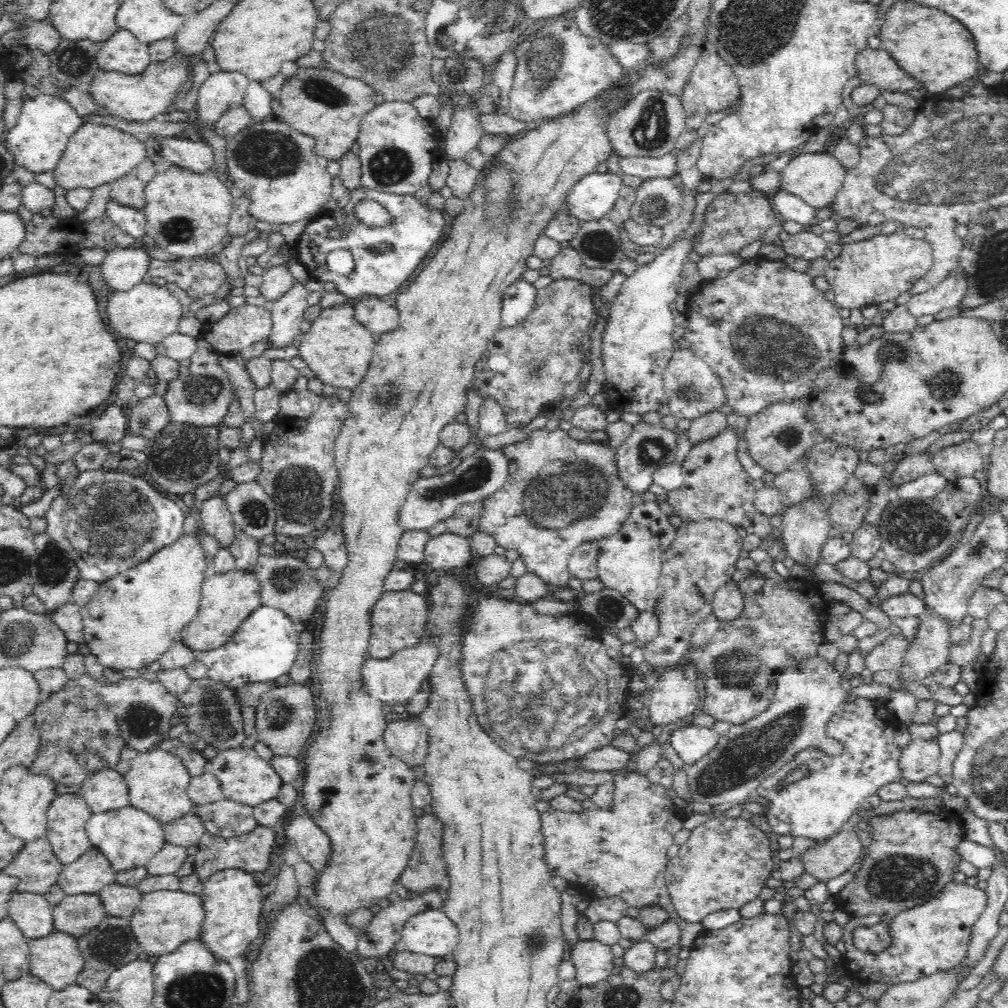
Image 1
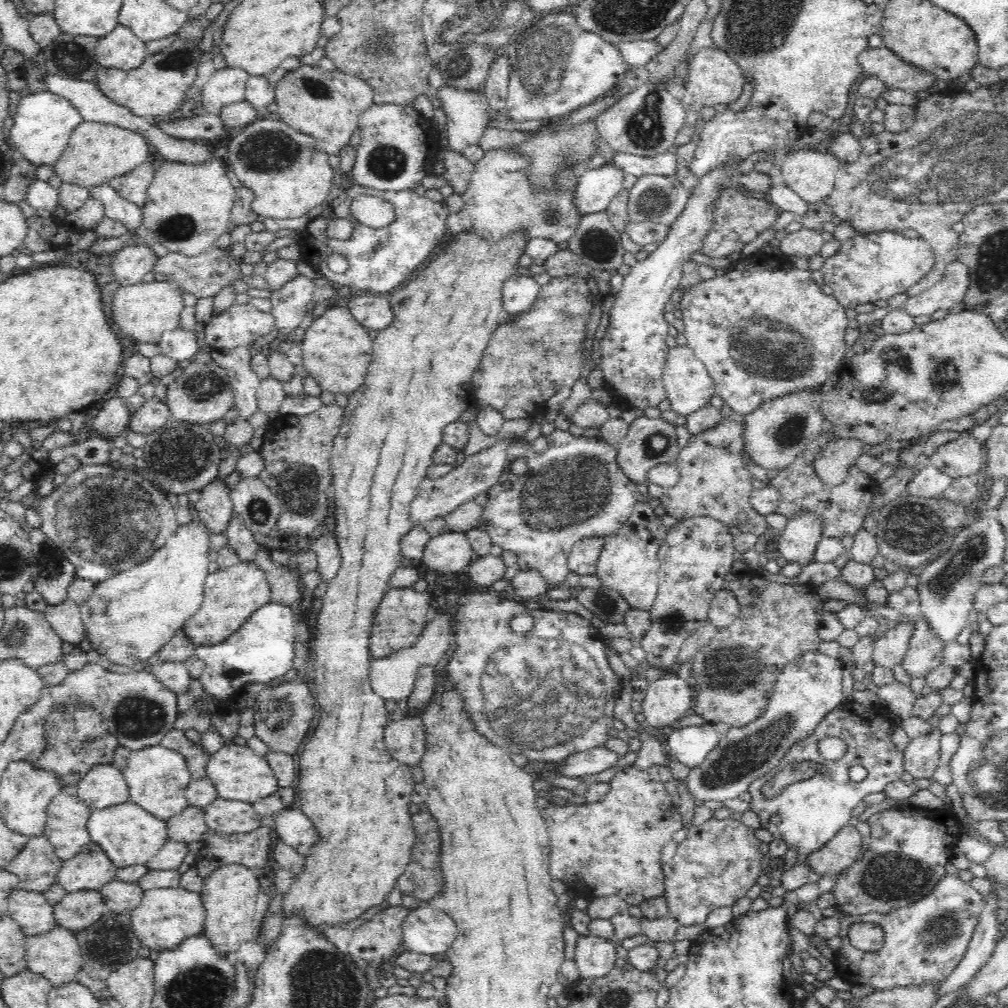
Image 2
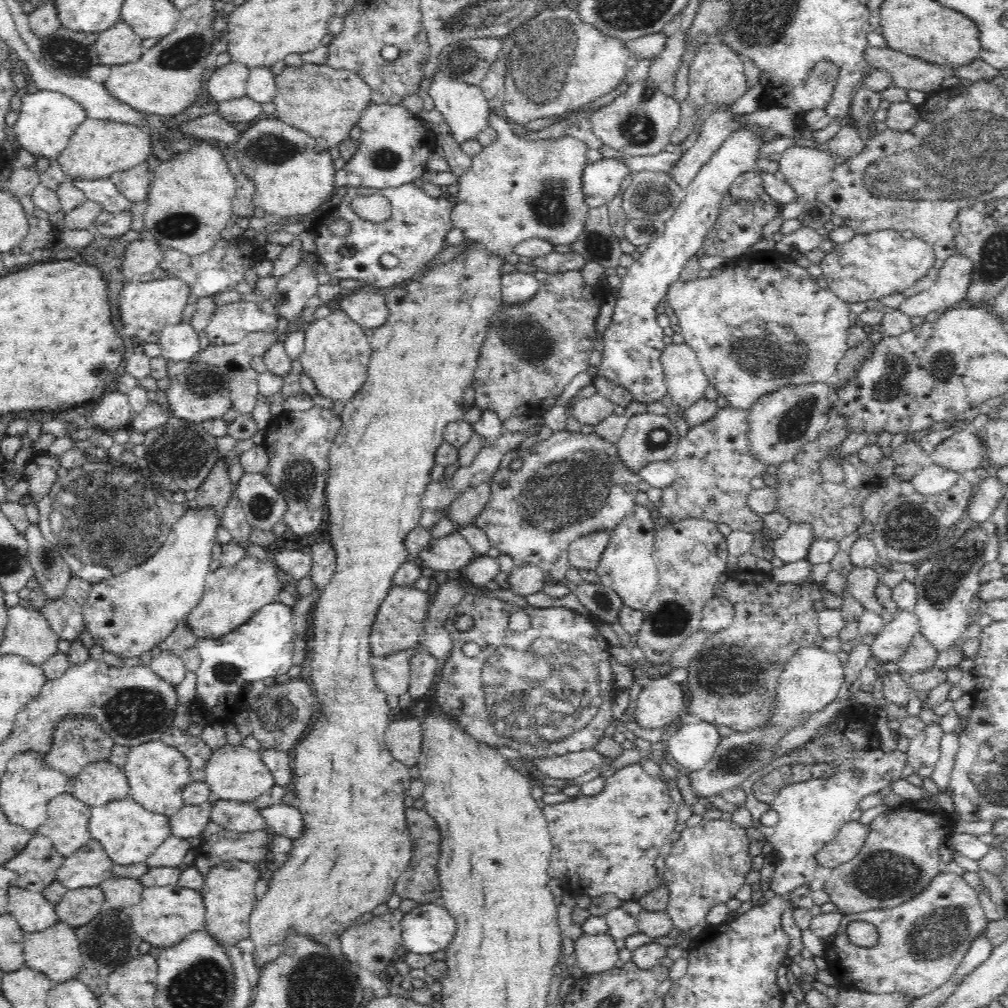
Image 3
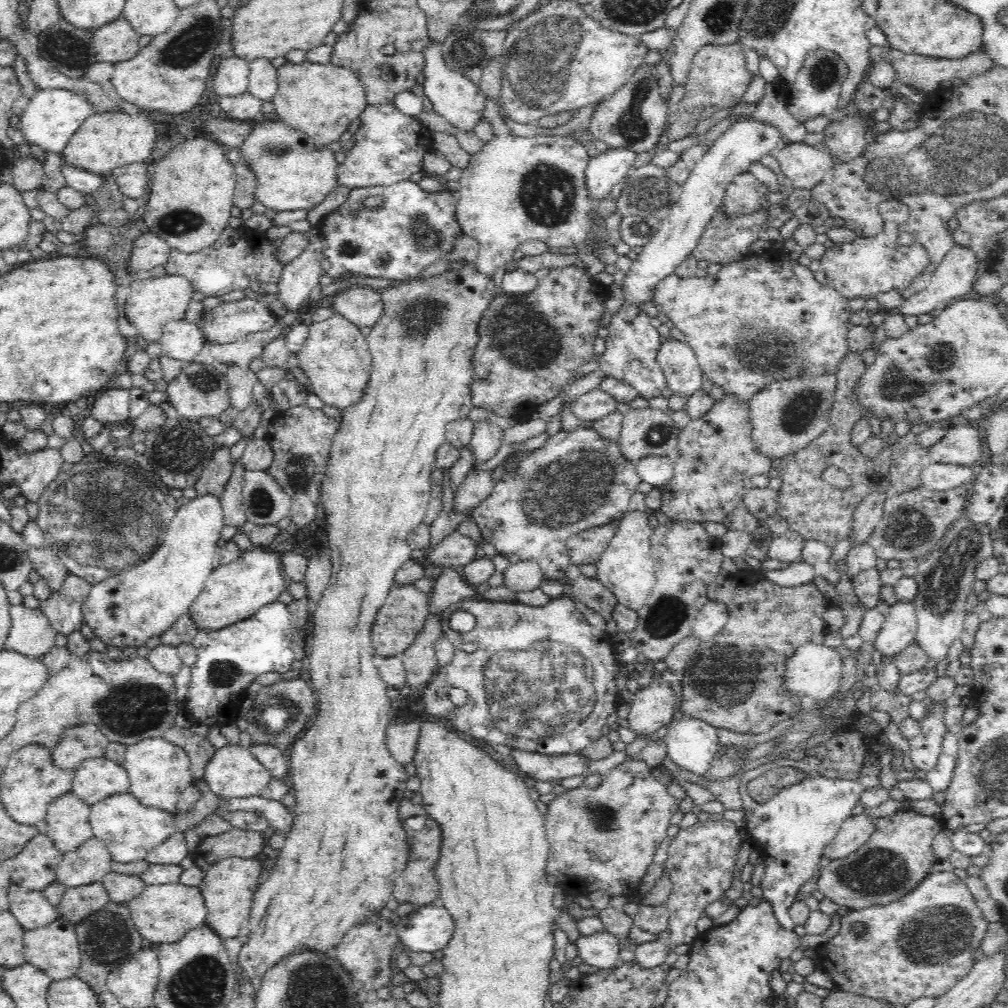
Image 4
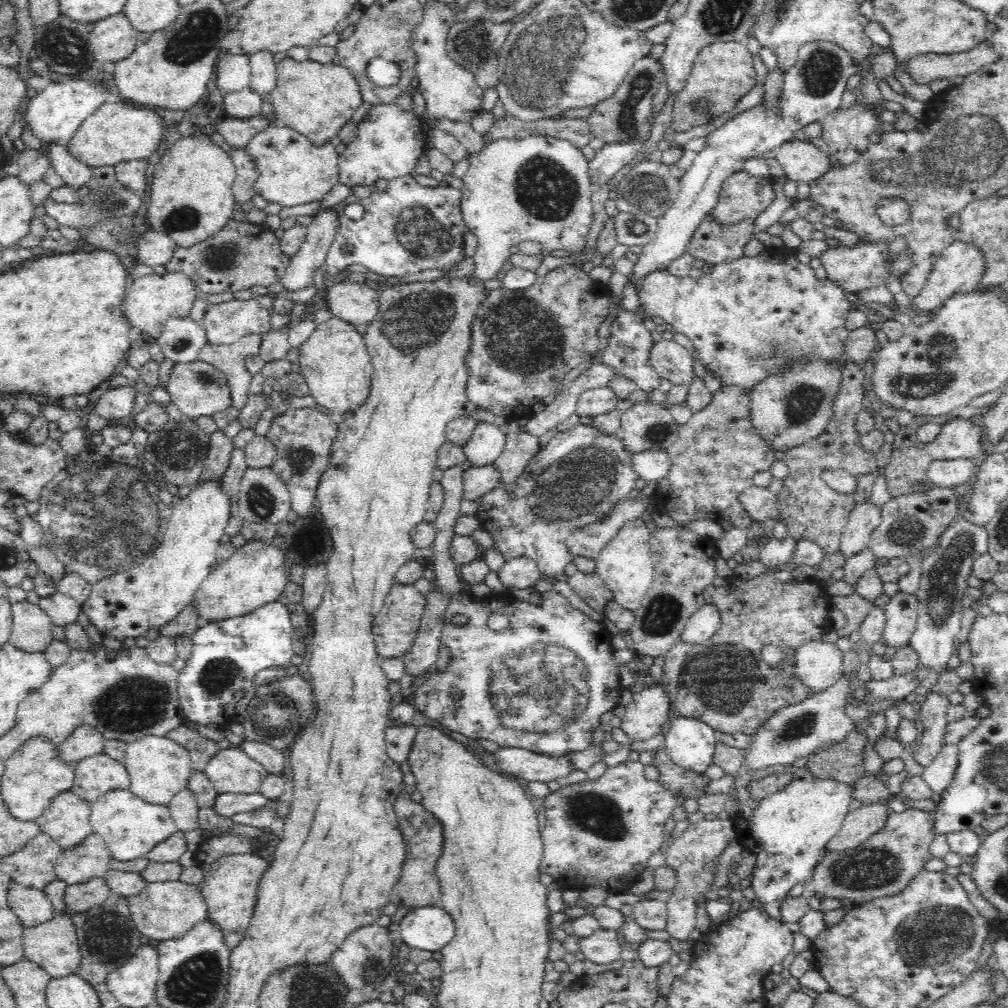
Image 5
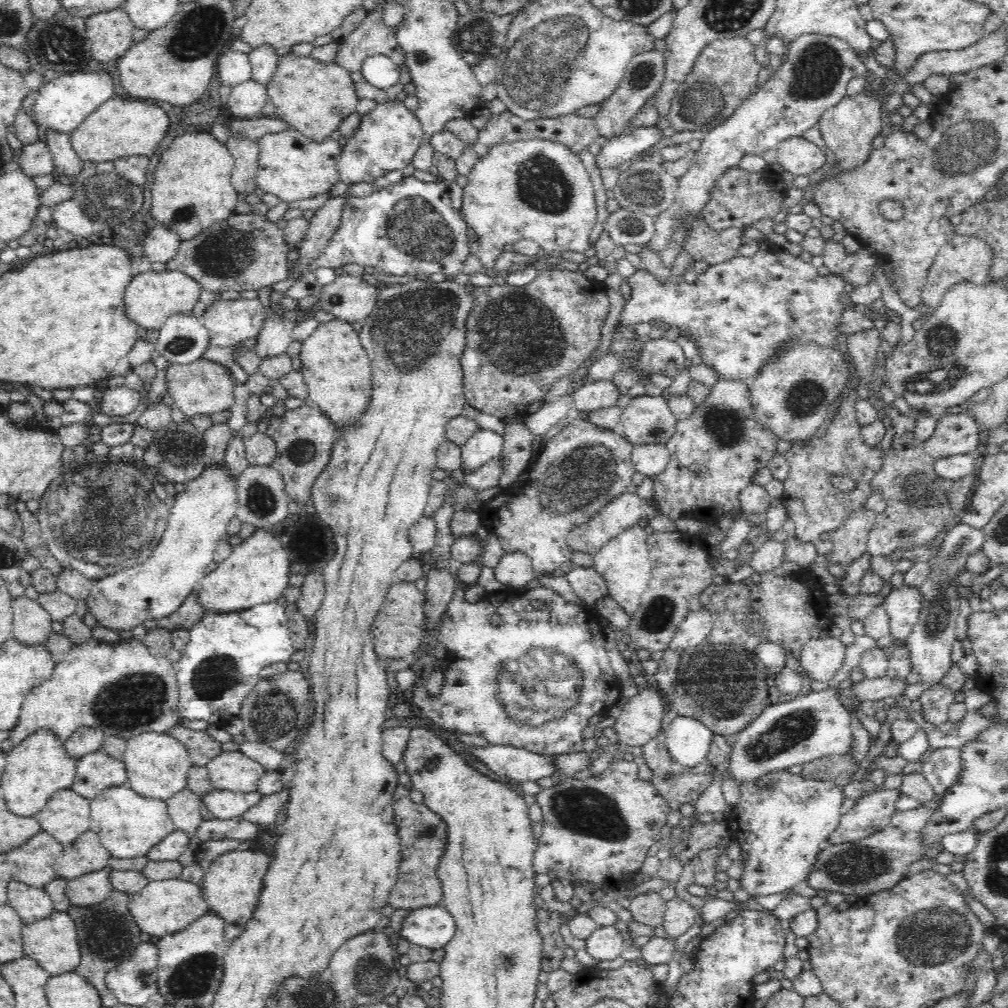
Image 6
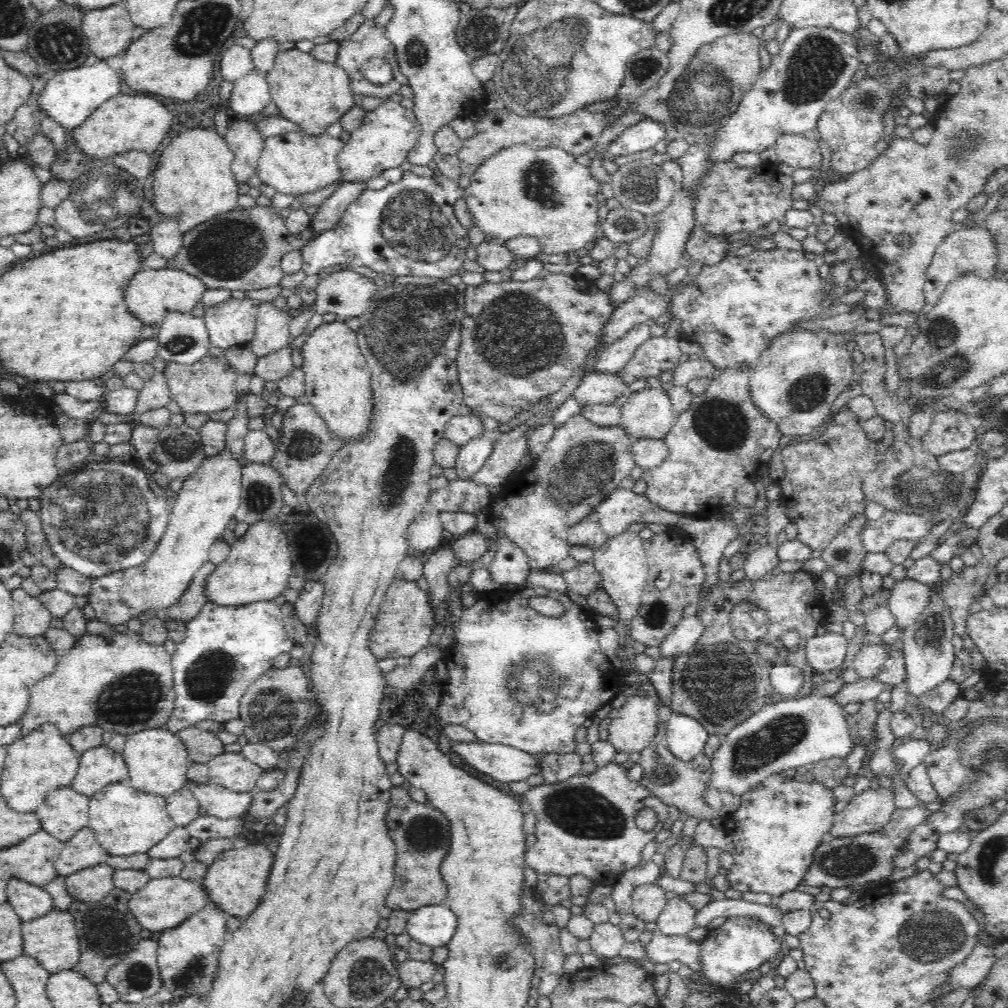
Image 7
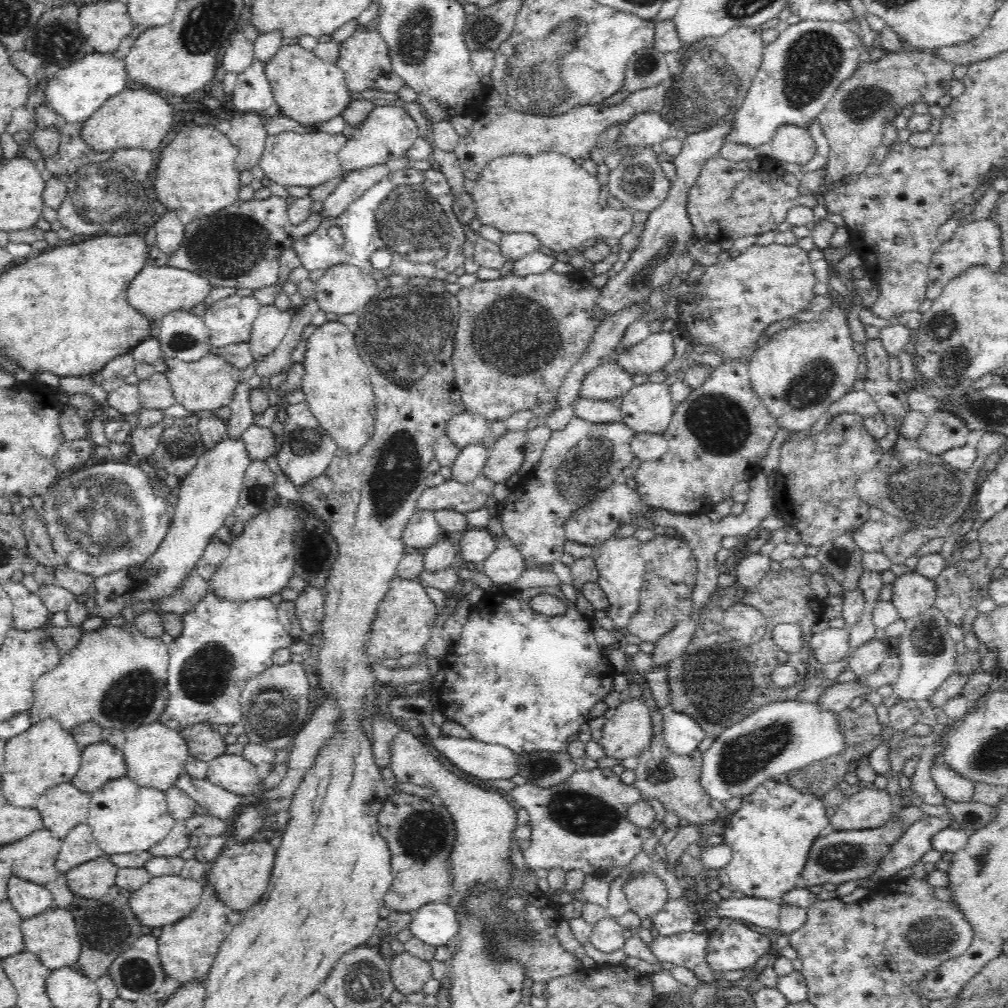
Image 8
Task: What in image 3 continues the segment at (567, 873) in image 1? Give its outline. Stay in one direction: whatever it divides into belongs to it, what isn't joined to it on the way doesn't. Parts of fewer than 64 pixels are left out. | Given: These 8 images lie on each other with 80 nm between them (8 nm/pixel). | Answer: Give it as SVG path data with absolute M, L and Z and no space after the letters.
M639 762L616 770L604 782L604 789L594 796L578 794L573 799L541 809L553 844L547 871L552 878L558 878L563 891L574 895L596 898L610 894L623 901L639 902L642 896L663 885L656 870L656 858L678 826L678 803L670 796L667 783L648 775Z

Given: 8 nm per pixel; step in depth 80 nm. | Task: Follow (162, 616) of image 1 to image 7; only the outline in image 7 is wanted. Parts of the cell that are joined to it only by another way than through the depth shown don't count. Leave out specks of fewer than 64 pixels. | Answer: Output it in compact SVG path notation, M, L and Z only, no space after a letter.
M225 452L204 460L202 467L183 481L178 498L171 502L164 536L146 562L138 567L118 570L93 579L89 598L96 618L108 626L128 624L144 612L168 610L184 596L198 576L198 571L210 561L210 548L221 540L228 522L235 518L241 504L242 467Z

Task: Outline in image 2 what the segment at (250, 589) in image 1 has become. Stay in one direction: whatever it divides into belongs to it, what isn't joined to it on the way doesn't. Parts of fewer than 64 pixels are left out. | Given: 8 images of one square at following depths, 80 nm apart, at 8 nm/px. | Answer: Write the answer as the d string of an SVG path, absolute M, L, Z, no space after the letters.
M240 562L227 570L209 574L205 580L202 604L198 612L181 628L186 638L196 647L216 646L225 642L228 636L232 636L269 598L268 581L254 563Z

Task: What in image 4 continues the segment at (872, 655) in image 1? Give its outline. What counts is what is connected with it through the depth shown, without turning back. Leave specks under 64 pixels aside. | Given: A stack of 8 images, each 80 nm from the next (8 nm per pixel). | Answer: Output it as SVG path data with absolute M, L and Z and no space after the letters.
M896 600L890 605L882 630L873 640L875 650L882 656L896 656L915 640L918 628L917 614L913 602Z

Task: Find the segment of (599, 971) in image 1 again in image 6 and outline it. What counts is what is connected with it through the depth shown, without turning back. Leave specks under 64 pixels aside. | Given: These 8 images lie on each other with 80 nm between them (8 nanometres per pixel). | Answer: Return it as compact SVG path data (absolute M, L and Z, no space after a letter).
M600 927L585 940L586 951L596 960L616 960L624 950L623 936L615 927Z

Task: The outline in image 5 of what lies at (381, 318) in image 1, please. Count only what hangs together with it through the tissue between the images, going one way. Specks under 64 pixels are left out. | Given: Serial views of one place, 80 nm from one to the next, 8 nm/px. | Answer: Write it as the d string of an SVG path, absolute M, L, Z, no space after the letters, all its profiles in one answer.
M338 282L326 288L326 304L334 317L354 326L370 324L379 310L379 287L370 283Z

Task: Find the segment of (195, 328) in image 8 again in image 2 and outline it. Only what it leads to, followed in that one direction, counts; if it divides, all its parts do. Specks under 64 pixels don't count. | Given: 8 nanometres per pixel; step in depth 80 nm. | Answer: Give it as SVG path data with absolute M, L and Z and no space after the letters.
M176 328L162 334L158 347L163 355L173 358L180 364L186 364L197 354L198 344L196 333Z

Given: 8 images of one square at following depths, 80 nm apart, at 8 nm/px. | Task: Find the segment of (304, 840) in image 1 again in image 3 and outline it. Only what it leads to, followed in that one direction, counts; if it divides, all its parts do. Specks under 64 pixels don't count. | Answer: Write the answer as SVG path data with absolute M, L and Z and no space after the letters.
M276 804L263 809L261 815L267 820L269 830L274 834L290 838L292 842L304 836L304 818L296 805Z

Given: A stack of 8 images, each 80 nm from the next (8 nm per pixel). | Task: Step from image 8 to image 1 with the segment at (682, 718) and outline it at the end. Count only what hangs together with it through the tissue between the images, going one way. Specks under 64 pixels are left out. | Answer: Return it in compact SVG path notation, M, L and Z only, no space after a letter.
M689 725L675 730L671 735L670 744L687 766L692 766L717 745L720 737L712 727Z

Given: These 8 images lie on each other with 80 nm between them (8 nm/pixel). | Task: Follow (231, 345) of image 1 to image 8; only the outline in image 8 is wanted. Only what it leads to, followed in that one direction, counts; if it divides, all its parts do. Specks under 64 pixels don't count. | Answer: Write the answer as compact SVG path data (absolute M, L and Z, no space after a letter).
M237 294L210 304L202 317L209 328L211 346L218 349L232 343L249 342L260 307L260 301L253 295L240 297Z

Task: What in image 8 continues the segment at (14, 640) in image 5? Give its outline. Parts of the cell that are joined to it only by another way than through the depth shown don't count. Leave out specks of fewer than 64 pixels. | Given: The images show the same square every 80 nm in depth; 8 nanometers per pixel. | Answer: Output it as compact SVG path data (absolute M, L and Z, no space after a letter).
M12 579L6 580L2 586L13 604L13 626L16 629L32 632L50 624L51 612L38 593L28 591L20 581Z

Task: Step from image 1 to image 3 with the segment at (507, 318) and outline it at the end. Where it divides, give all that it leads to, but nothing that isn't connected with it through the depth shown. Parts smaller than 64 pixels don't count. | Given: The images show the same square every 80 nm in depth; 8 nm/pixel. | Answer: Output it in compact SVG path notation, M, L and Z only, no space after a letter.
M516 270L506 273L501 282L503 302L508 306L526 304L532 296L536 296L539 284L532 272Z

